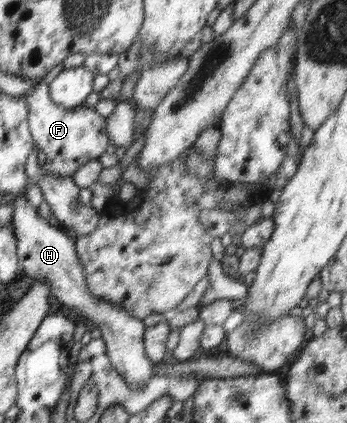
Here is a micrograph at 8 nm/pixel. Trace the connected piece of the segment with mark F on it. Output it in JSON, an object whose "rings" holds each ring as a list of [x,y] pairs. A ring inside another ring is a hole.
{"rings":[[[63,64],[54,67],[44,78],[36,83],[25,98],[28,106],[28,125],[34,144],[39,152],[45,154],[45,164],[39,169],[39,175],[56,174],[56,176],[71,176],[87,162],[98,160],[109,143],[106,134],[106,121],[97,114],[95,108],[75,107],[65,108],[55,104],[50,99],[48,86],[62,72]]]}

